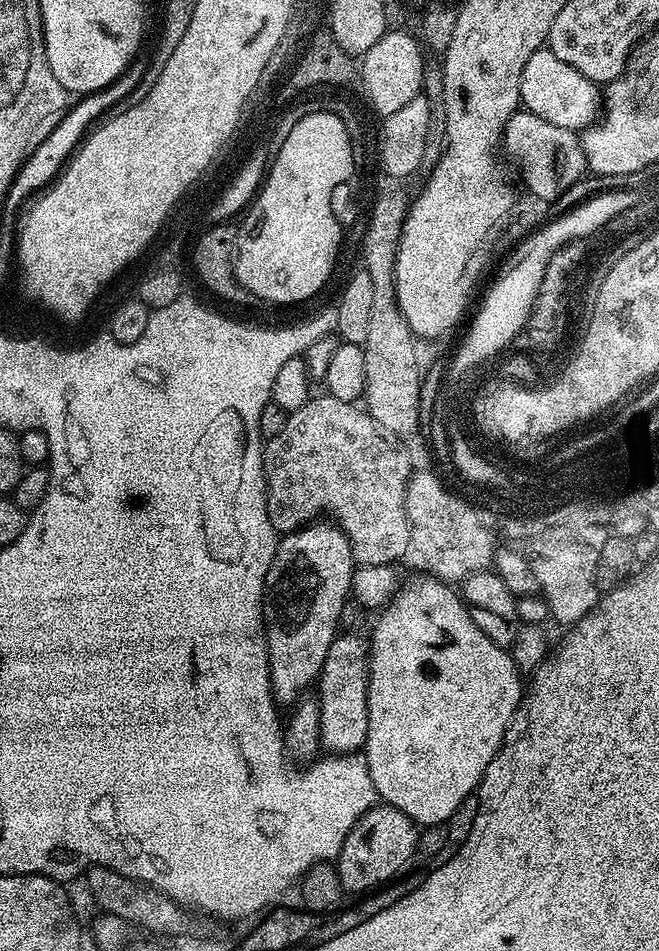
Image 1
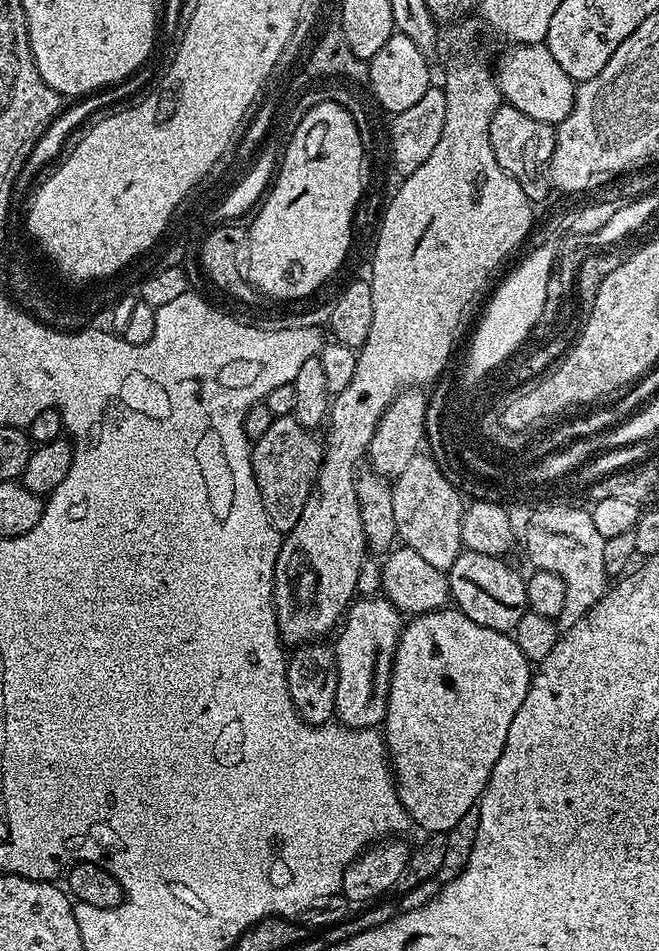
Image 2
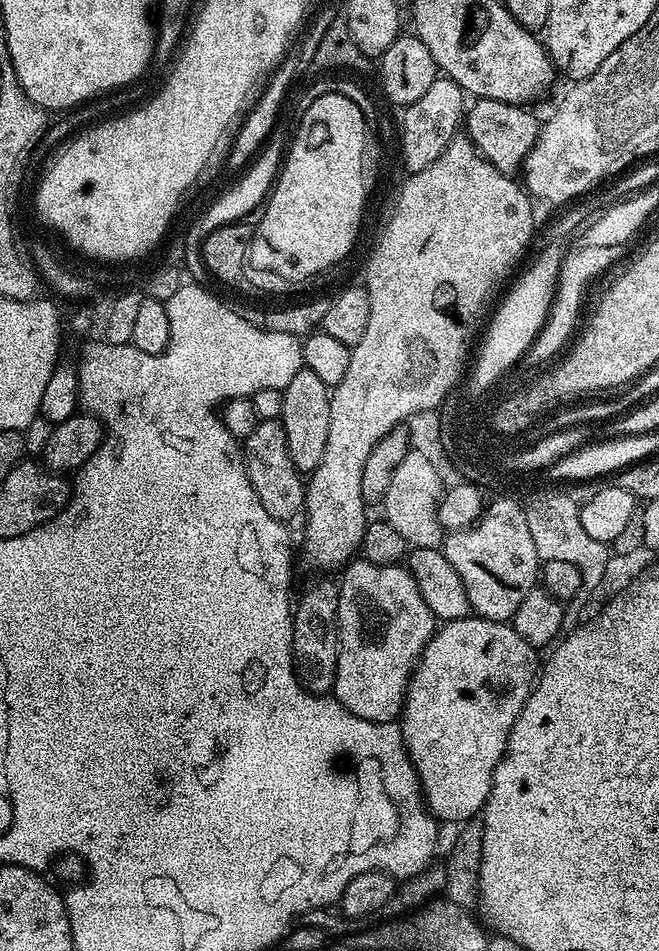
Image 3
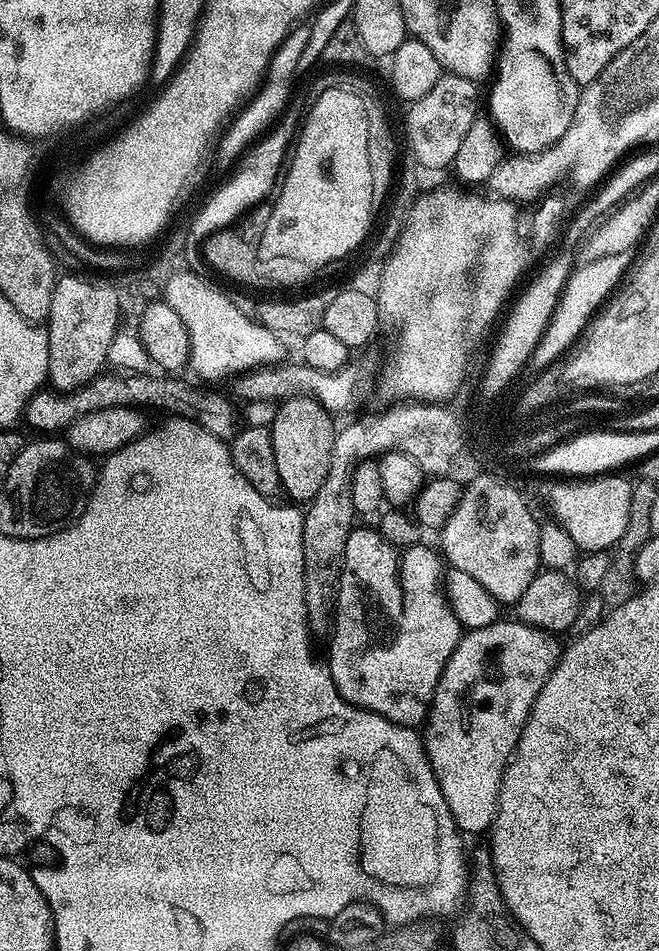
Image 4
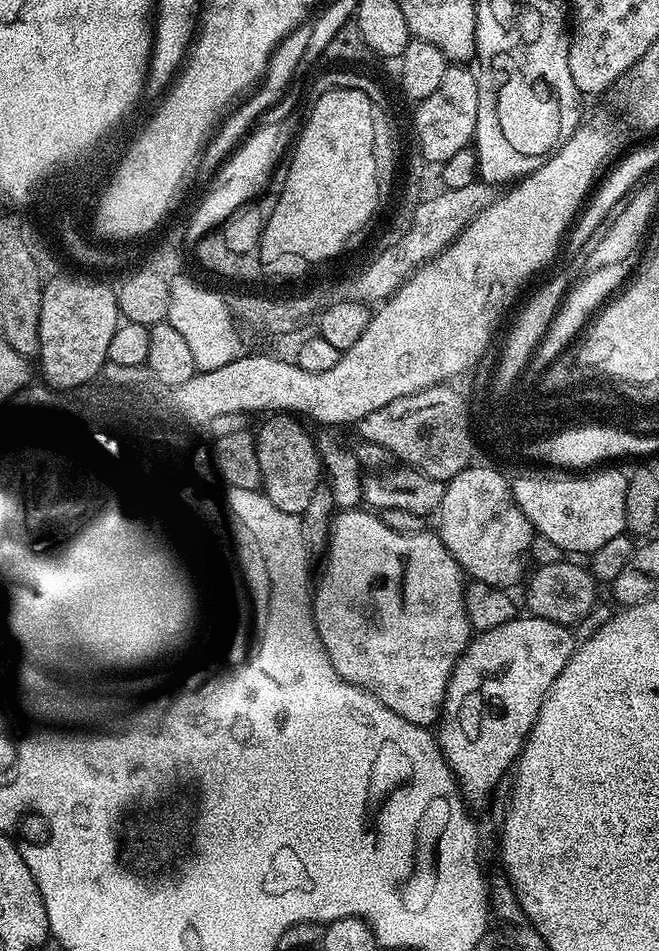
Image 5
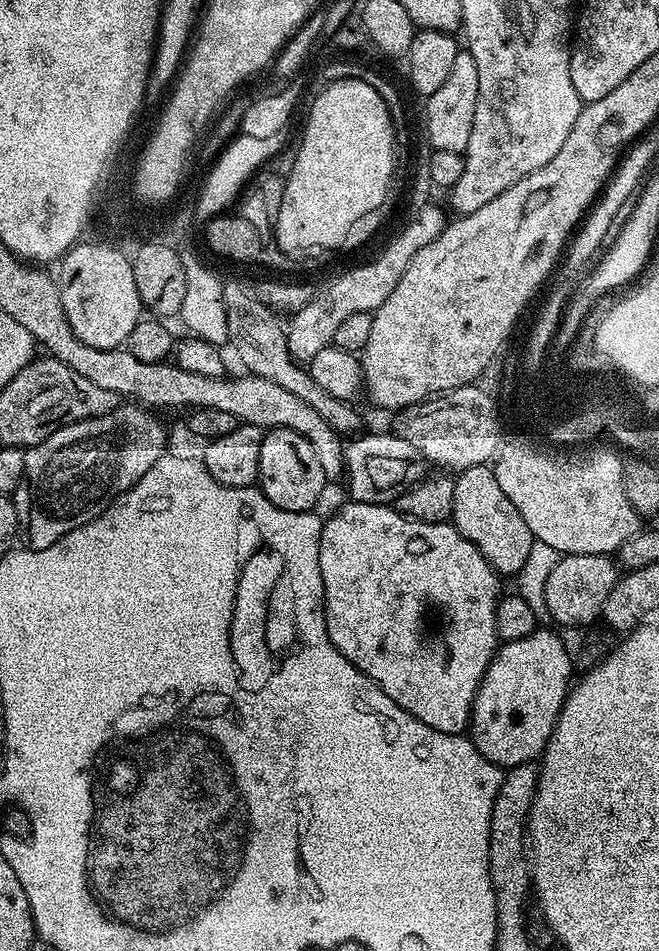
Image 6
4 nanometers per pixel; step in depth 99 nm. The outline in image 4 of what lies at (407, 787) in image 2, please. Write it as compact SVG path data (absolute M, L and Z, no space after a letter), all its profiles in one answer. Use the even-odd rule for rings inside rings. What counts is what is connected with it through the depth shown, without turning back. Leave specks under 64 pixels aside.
M497 619L496 623L490 626L482 626L465 631L460 637L458 646L454 650L454 654L450 654L450 658L446 662L446 666L440 675L440 681L436 687L436 693L432 695L432 706L428 709L428 718L422 728L422 739L424 741L424 749L428 755L430 766L436 775L436 781L440 783L442 790L442 798L446 798L446 806L450 806L450 814L456 820L457 829L461 833L467 832L484 832L487 833L492 827L493 820L496 819L496 803L500 797L500 784L504 780L504 769L508 767L509 760L512 759L512 753L516 751L516 743L522 734L522 730L528 721L530 710L534 706L534 702L538 698L538 694L542 690L542 686L546 682L546 678L550 678L550 674L554 670L554 666L560 660L562 644L559 644L557 637L550 632L544 632L540 628L531 628L529 624L522 624L515 619L504 620Z

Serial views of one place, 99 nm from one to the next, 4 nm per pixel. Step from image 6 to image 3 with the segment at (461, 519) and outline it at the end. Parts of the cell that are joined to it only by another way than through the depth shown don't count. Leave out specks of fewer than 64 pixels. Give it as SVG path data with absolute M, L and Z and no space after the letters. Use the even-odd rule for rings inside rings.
M496 500L485 507L481 517L468 528L452 530L443 537L444 557L458 570L466 586L468 607L479 619L511 621L522 606L522 598L537 587L542 563L524 508L512 500Z

